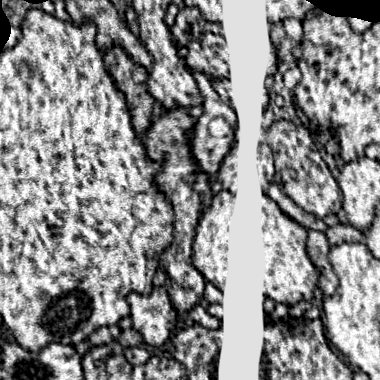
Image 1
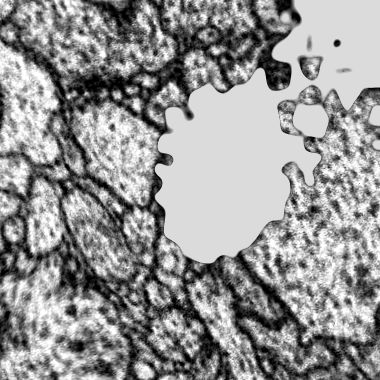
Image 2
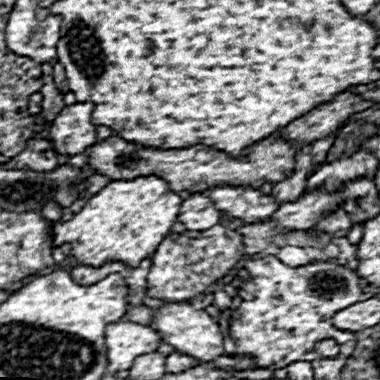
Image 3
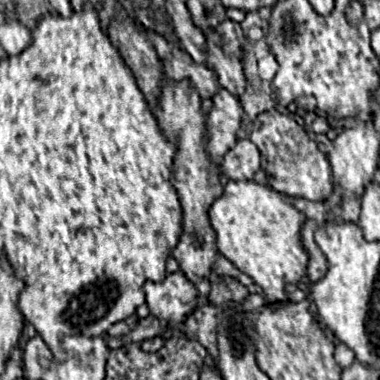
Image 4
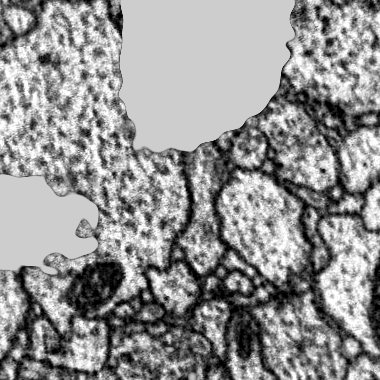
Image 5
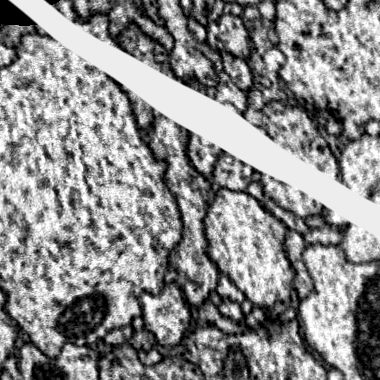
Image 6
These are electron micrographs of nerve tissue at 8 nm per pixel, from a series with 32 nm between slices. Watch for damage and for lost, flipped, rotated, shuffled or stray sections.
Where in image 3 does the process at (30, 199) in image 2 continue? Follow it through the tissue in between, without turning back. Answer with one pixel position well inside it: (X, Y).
(194, 334)

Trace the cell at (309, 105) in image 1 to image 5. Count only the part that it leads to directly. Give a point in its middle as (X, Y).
(341, 57)

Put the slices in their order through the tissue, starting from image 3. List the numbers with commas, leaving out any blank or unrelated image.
3, 4, 5, 6, 1, 2

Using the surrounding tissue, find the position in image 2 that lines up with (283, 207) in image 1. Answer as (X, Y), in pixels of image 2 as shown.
(108, 195)

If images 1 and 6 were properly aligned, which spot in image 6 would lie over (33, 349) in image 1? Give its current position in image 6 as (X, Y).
(49, 352)

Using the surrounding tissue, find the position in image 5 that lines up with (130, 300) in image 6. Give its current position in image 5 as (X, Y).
(138, 274)

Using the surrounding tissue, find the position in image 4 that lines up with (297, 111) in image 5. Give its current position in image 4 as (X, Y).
(288, 121)

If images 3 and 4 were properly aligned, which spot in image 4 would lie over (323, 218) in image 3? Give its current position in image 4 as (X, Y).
(227, 45)

